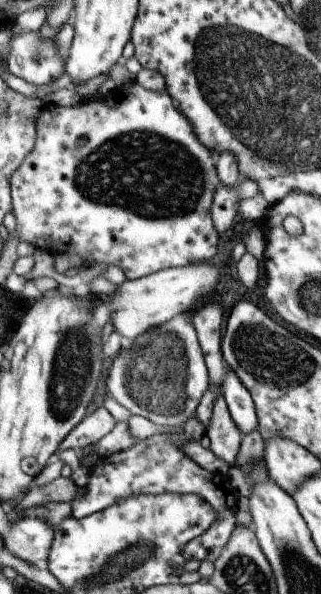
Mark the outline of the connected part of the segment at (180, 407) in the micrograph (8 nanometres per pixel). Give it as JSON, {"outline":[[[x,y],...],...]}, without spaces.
{"outline":[[[180,313],[168,319],[160,326],[145,330],[139,337],[132,339],[132,344],[123,348],[114,357],[106,377],[108,396],[124,406],[133,416],[141,416],[158,426],[180,427],[193,417],[201,396],[208,389],[209,378],[196,330],[190,313]]]}

